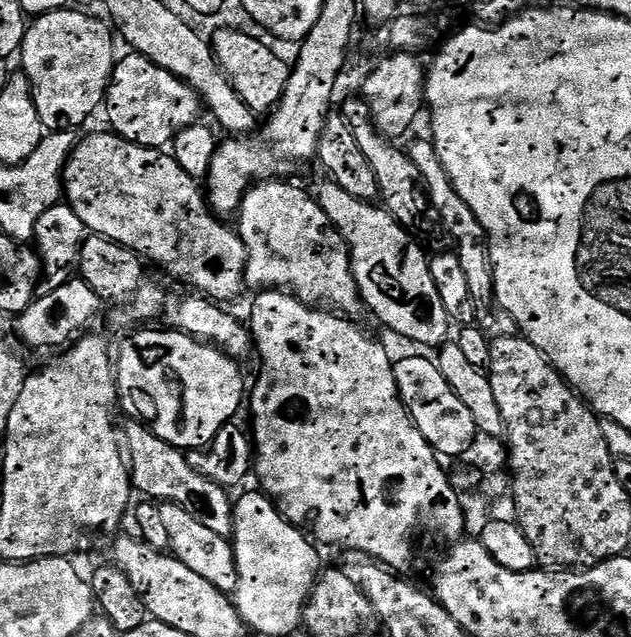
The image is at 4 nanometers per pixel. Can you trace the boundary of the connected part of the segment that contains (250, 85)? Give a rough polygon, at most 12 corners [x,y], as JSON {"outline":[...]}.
{"outline":[[239,29],[209,40],[215,61],[257,115],[274,111],[292,66]]}

